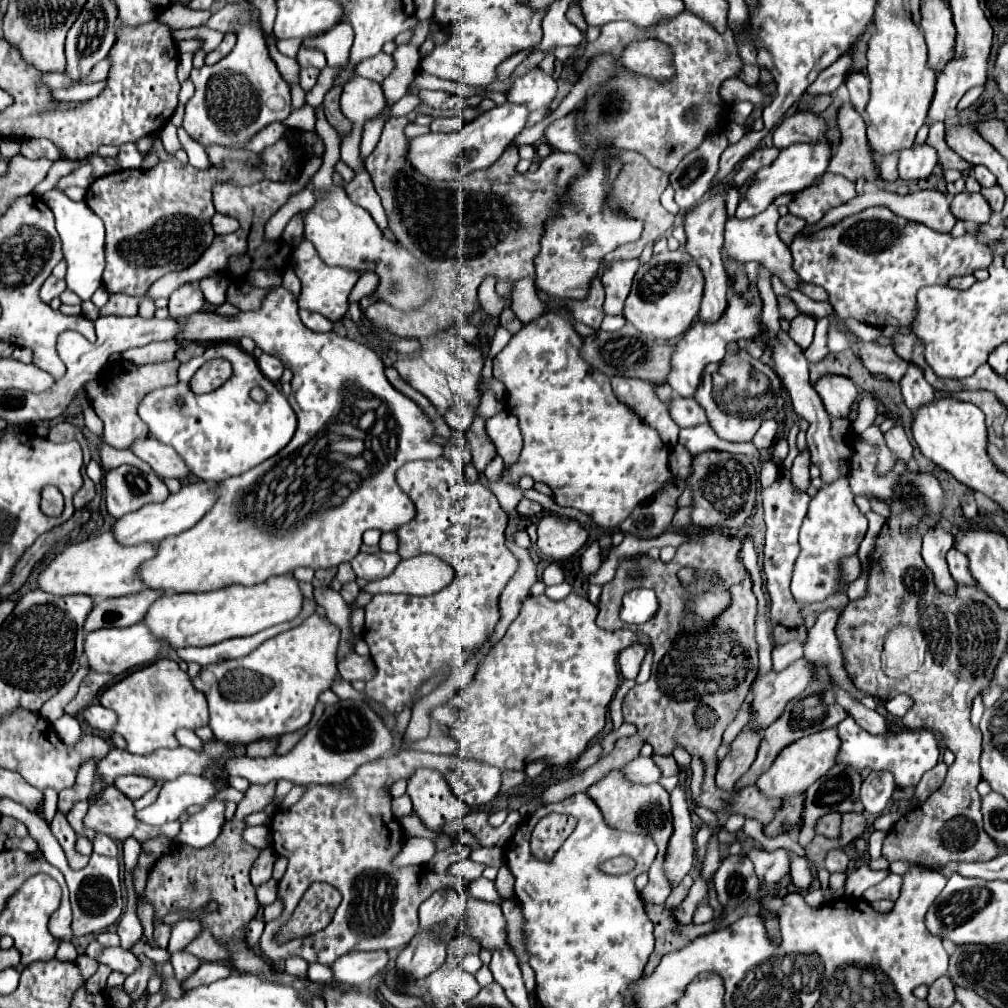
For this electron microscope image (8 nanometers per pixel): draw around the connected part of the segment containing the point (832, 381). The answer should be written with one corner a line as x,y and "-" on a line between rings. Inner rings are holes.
823,375
815,383
815,391
819,393
827,413
831,417
849,417
853,411
859,391
855,383
845,375

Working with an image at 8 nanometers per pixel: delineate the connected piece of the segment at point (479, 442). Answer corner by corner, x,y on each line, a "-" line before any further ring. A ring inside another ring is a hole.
479,415
475,417
475,421
471,423
471,427
467,429
467,439
471,443
471,455
473,455
473,465
477,469
477,473
483,473
487,463
495,457
495,445
491,443
491,439
485,433
485,419
481,419

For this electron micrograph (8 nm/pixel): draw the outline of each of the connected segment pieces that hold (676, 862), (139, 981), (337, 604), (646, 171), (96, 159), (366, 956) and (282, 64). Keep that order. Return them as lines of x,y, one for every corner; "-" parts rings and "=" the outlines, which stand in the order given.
675,787
671,791
671,813
673,813
675,831
671,835
665,857
665,873
673,883
673,887
677,887
679,881
689,873
695,857
691,813
687,805
687,793
681,787
=
139,955
139,959
143,961
143,969
139,969
139,973
133,973
125,979
125,993
131,997
131,1001
137,1001
145,995
145,989
147,989
147,981
151,979
151,971
155,967
155,963
151,963
145,955
=
317,587
313,591
313,595
315,595
315,601
325,607
327,617
341,629
341,643
339,643
339,653
337,653
337,661
339,662
343,655
353,651
353,645
349,641
351,635
353,635
349,631
349,613
351,613
351,609
343,601
343,597
337,591
333,591
331,587
=
617,151
617,157
623,161
623,171
619,175
619,179
615,181
615,189
613,189
613,197
617,197
621,201
621,207
619,211
629,215
629,217
637,217
641,221
645,221
645,233
643,237
637,241
637,243
629,243
629,245
623,245
618,247
614,251
614,258
618,259
633,259
639,258
643,247
649,243
649,241
655,241
659,239
667,229
673,227
673,221
675,217
671,213
667,213
659,201
661,193
665,191
667,183
669,183
669,175
667,173
661,173
661,169
653,169
653,165
649,165
649,161
645,157
641,157
639,153
635,151
=
91,155
89,157
89,163
93,165
93,177
101,177
101,175
107,175
107,173
113,173
113,171
119,169
119,167
109,167
103,161
103,157
99,157
99,155
=
351,951
335,959
331,963
331,971
335,981
361,985
361,983
367,983
371,977
375,977
379,971
383,971
387,963
389,963
387,951
373,951
373,953
=
269,43
269,53
271,53
271,59
277,63
277,67
279,67
283,79
285,79
287,83
297,83
299,63
297,63
295,59
291,59
291,57
281,55
281,53
277,51
277,47
275,47
275,43

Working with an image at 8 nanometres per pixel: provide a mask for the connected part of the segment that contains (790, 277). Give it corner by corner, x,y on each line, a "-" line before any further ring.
769,205
769,209
761,211
755,217
749,217
749,219
735,219
735,217
731,217
725,223
725,251
727,251
729,257
733,257
737,261
743,261
743,263
745,261
763,263
773,275
779,275
779,279
789,289
797,289
799,275
791,267
791,251
785,247
783,241
779,241
777,221
779,221
779,213
777,213
775,205

